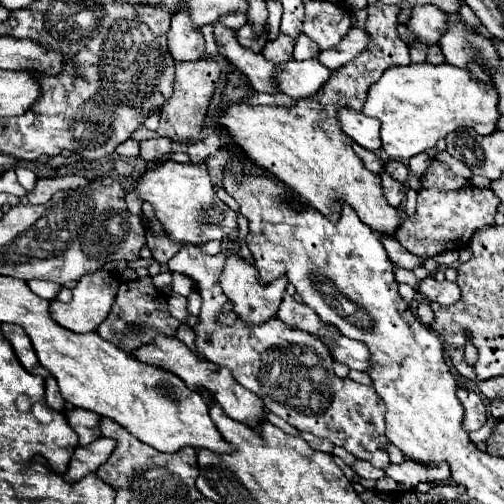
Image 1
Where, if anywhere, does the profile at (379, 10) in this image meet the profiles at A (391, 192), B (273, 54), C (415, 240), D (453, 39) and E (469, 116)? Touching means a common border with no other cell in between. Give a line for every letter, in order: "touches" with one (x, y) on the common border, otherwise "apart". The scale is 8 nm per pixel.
A: touches (384, 195)
B: apart
C: touches (399, 228)
D: apart
E: touches (379, 79)

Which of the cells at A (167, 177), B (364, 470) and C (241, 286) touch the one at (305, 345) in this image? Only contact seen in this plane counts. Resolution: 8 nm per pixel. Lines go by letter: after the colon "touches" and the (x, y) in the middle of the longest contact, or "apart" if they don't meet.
A: touches (190, 243)
B: touches (371, 463)
C: touches (221, 274)

